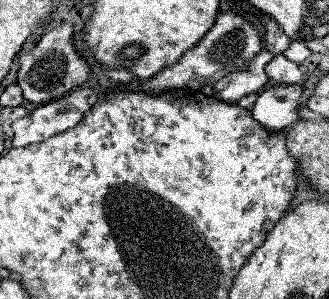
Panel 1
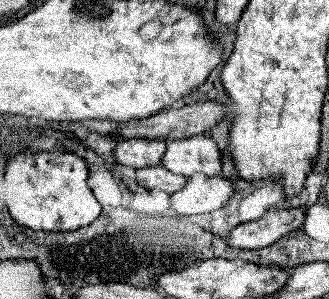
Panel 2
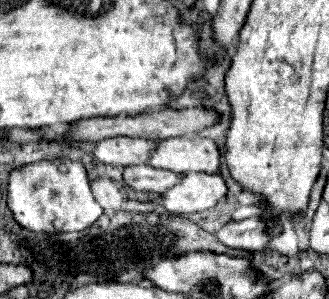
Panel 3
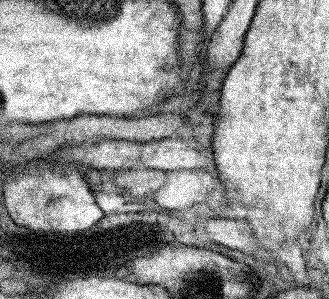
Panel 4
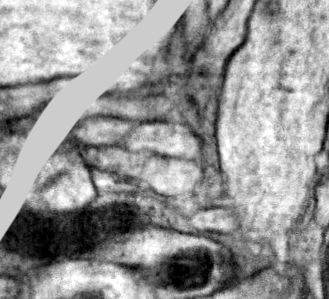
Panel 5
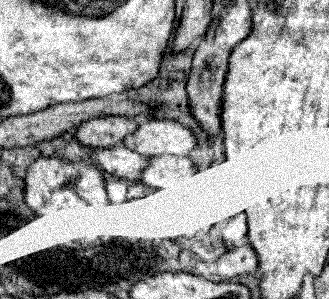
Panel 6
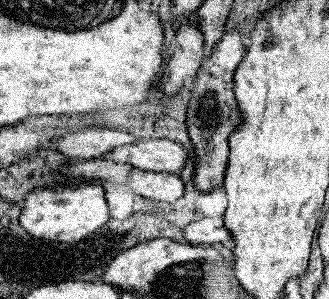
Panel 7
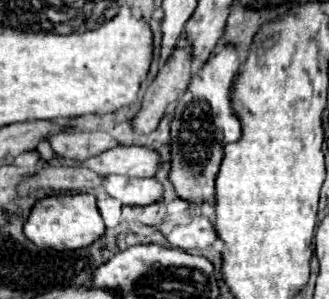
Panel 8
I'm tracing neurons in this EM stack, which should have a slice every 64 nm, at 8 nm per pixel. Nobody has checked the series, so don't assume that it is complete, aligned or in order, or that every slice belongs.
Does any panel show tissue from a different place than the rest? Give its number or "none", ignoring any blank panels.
1

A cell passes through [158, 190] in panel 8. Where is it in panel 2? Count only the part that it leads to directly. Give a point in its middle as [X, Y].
[201, 195]

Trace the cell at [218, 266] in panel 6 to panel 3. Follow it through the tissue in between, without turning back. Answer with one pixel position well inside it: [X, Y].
[248, 235]

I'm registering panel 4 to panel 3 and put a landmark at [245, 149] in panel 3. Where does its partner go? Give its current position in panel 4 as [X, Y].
[241, 148]

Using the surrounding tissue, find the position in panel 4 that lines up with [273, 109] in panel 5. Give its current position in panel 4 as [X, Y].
[276, 121]

